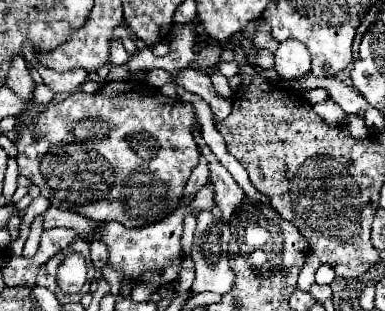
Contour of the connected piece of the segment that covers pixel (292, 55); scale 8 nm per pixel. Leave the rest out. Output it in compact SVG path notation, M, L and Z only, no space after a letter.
M285 40L275 52L275 66L281 78L297 78L311 70L309 50L297 40Z

